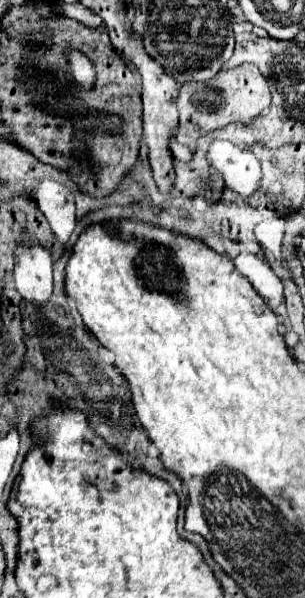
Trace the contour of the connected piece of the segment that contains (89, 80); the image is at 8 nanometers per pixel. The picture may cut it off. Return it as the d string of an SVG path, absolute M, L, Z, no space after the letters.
M72 51L68 57L70 57L70 75L74 77L74 81L84 89L92 89L96 81L94 65L78 51Z

